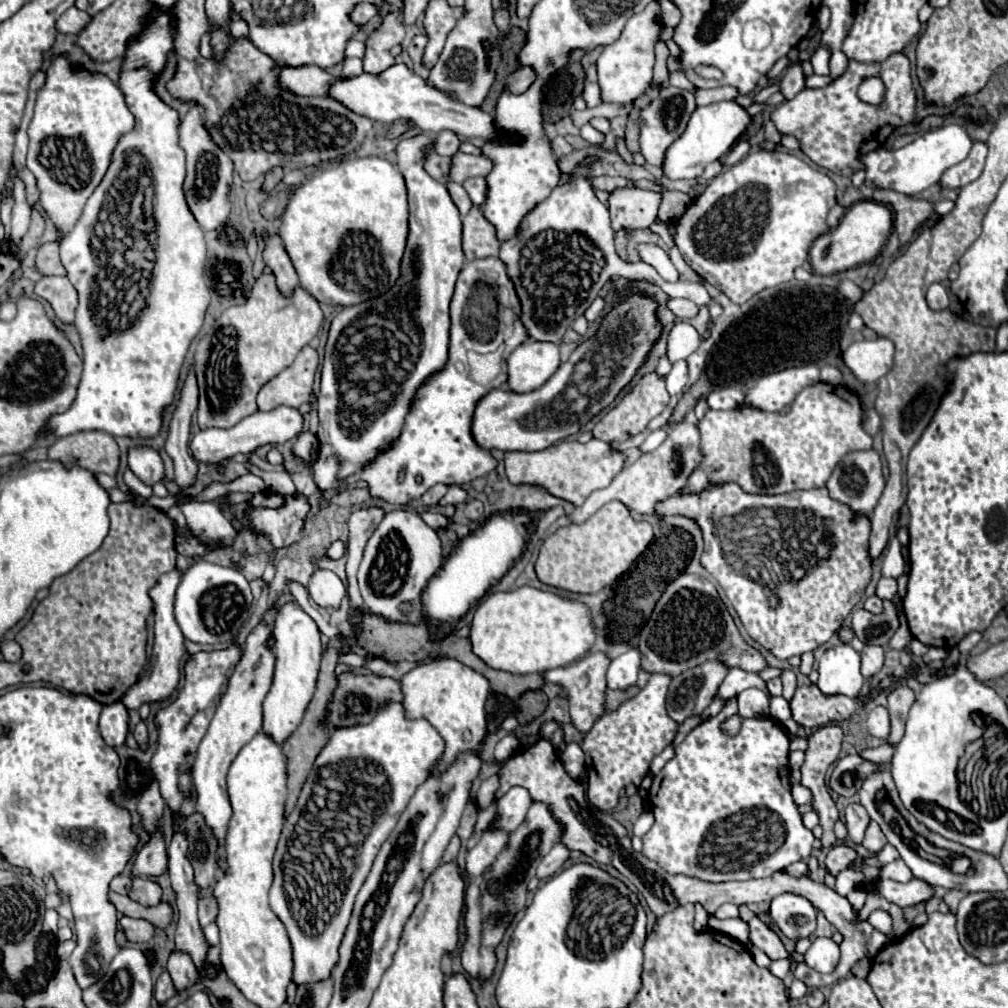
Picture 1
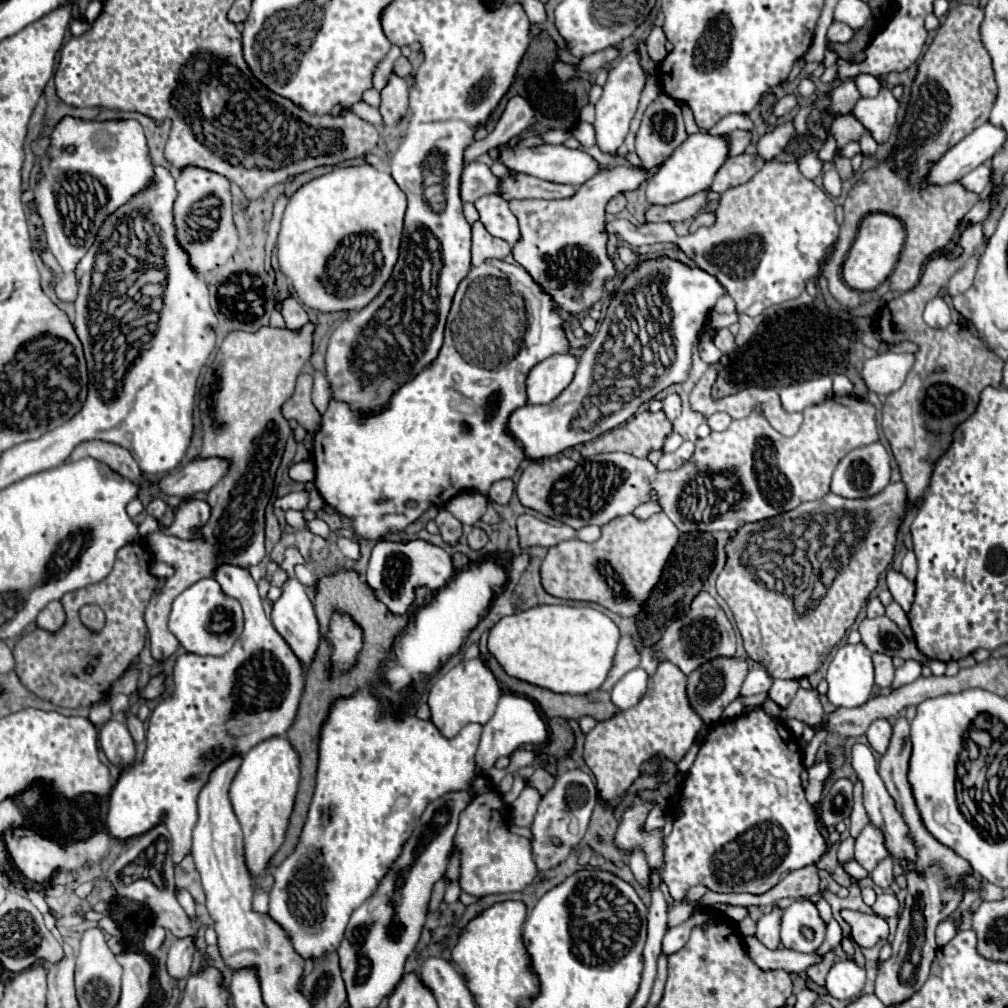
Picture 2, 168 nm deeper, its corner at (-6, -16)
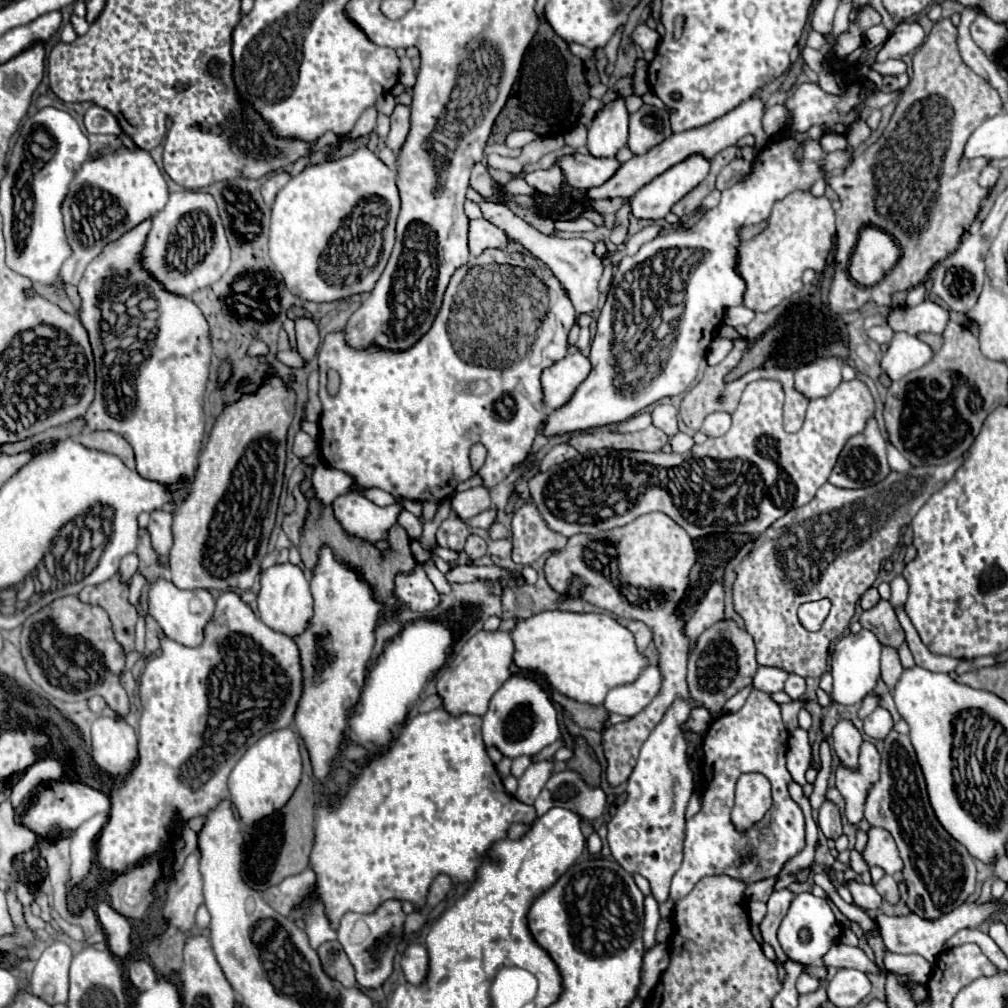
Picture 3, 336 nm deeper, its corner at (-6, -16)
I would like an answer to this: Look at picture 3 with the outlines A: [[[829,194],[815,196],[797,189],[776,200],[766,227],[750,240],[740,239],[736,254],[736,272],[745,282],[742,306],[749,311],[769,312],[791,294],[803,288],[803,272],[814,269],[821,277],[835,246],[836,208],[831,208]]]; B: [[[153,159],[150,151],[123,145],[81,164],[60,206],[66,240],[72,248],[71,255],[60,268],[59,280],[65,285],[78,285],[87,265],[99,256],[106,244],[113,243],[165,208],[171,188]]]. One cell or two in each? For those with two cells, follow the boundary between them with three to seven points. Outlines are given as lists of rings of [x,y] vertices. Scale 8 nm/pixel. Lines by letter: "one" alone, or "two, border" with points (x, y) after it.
A: one
B: one

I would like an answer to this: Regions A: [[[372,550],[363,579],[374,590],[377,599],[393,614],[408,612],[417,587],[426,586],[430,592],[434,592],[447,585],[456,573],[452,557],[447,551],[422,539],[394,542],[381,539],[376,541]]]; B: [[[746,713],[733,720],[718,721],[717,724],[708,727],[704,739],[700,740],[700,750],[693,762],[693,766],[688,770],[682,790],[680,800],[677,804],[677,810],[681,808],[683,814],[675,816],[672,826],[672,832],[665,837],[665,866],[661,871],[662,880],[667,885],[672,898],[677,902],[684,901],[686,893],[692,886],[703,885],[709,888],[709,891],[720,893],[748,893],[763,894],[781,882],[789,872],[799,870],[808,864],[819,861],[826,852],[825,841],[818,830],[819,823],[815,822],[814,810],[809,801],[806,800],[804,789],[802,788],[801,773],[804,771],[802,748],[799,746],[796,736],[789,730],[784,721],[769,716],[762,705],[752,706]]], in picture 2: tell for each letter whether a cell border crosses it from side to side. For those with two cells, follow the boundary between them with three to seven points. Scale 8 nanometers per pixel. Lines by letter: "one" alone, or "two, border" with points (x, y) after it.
A: one
B: one

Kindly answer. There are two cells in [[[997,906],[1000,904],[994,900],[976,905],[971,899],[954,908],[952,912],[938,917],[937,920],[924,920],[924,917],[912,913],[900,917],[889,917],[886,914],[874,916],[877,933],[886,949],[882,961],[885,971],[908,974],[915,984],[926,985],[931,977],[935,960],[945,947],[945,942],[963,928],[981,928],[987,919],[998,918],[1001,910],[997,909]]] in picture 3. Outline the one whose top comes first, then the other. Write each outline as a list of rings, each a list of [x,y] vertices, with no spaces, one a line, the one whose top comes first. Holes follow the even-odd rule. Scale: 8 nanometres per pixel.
[[[968,900],[965,904],[954,908],[952,912],[940,916],[937,920],[924,920],[924,917],[915,914],[907,914],[907,916],[886,916],[886,914],[878,914],[874,916],[877,933],[880,940],[885,944],[886,951],[894,952],[894,954],[910,955],[917,954],[927,960],[927,962],[935,963],[937,956],[945,947],[945,942],[963,928],[981,928],[989,918],[998,918],[1000,915],[999,902],[994,900],[983,905],[976,905],[974,900]]]
[[[885,951],[882,962],[885,971],[908,974],[915,984],[923,985],[926,985],[931,977],[934,965],[917,954],[901,955],[889,951]]]

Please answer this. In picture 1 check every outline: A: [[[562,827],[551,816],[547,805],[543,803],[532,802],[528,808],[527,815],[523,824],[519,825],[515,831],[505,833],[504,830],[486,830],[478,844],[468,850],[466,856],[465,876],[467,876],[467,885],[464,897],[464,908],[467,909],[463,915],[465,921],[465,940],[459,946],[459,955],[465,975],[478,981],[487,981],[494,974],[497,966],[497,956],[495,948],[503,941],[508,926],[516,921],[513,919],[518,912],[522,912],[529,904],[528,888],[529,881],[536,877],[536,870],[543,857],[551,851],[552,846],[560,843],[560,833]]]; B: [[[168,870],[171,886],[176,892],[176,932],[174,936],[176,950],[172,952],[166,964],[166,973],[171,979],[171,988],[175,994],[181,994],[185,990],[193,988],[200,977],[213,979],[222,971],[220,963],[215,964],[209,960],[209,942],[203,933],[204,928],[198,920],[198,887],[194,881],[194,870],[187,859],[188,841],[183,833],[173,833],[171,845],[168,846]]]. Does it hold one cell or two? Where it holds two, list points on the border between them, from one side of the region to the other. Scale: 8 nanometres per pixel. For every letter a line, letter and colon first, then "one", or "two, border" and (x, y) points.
A: two, border (508, 833), (506, 843), (496, 855), (492, 864), (477, 875), (468, 878)
B: two, border (176, 950), (185, 953), (191, 959), (200, 976)

